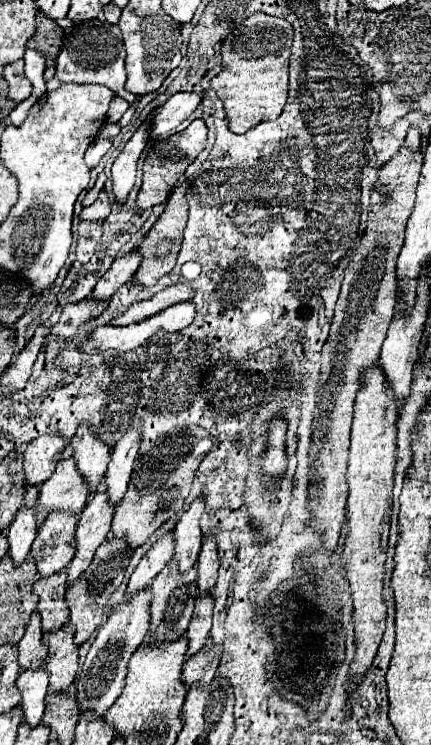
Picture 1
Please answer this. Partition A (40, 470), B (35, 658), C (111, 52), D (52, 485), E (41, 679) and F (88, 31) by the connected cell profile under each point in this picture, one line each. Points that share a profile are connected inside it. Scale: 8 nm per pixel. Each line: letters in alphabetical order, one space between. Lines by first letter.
A
B
C F
D
E

